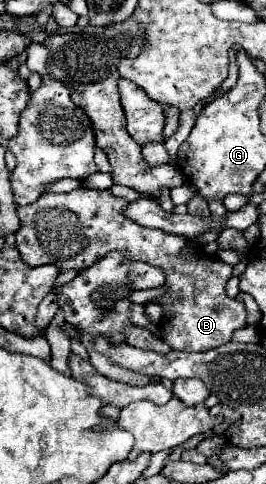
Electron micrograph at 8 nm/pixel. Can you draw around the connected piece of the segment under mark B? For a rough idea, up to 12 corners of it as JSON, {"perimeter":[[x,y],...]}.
{"perimeter":[[80,186],[18,206],[28,266],[84,270],[112,250],[166,272],[162,328],[204,352],[248,326],[232,266],[136,226]]}

